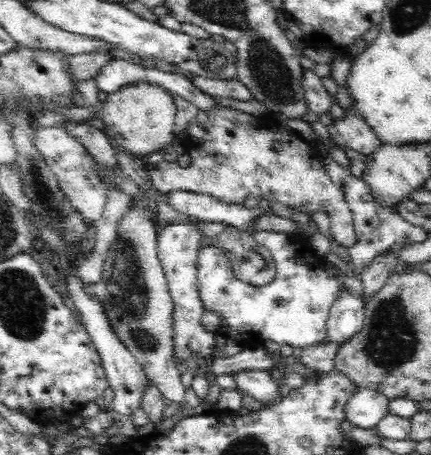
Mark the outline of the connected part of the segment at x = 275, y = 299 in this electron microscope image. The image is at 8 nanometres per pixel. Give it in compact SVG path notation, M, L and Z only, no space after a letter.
M258 230L255 234L260 245L264 245L273 252L275 260L275 277L262 286L254 286L244 283L236 278L233 268L226 255L214 247L201 246L195 257L196 277L195 286L198 299L202 303L202 312L214 312L220 316L220 326L214 333L233 339L241 348L261 344L265 340L273 340L280 346L292 346L296 353L305 351L307 348L316 347L325 342L327 335L327 320L332 311L333 304L341 298L344 285L338 276L330 276L323 269L325 259L316 257L310 253L308 246L301 239L284 232L269 232Z

